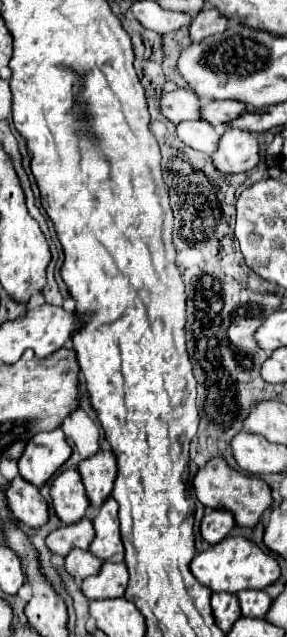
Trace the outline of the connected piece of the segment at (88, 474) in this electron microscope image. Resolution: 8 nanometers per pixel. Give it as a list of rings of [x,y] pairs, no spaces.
[[[98,450],[94,456],[82,460],[78,472],[82,474],[90,504],[98,508],[110,496],[116,478],[116,458],[112,450]]]

